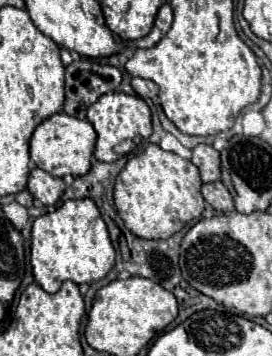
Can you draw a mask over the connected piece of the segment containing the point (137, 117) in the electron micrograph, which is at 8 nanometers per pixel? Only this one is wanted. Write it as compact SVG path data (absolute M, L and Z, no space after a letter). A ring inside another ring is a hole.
M106 93L102 95L86 113L88 121L94 125L98 141L94 149L94 157L98 161L116 161L130 151L136 151L142 141L146 141L152 135L152 121L150 121L150 107L140 99L138 95L126 95L126 93ZM130 141L130 149L120 149L122 143Z

